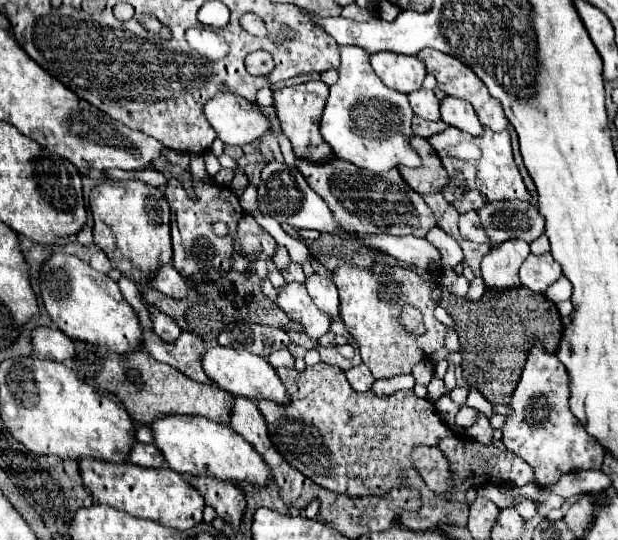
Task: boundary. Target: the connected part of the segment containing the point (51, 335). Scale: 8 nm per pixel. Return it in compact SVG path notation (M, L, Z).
M34 327L30 331L32 347L40 357L54 359L54 361L66 361L74 355L74 343L70 337L66 337L62 331L52 327Z

